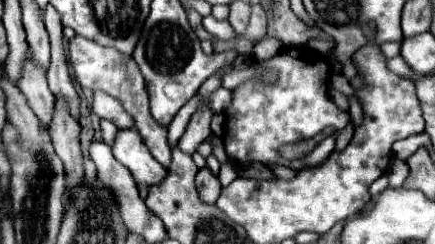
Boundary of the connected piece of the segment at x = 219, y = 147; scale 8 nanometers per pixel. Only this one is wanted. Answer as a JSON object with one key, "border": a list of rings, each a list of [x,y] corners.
{"border":[[[212,135],[211,137],[213,151],[212,154],[216,155],[216,158],[220,161],[221,164],[228,161],[228,157],[225,151],[225,145],[222,138]]]}

